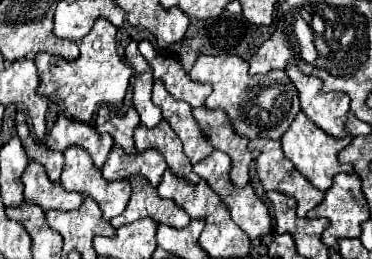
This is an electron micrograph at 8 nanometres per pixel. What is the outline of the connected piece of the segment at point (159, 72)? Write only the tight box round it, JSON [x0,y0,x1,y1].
[139,40,211,108]

